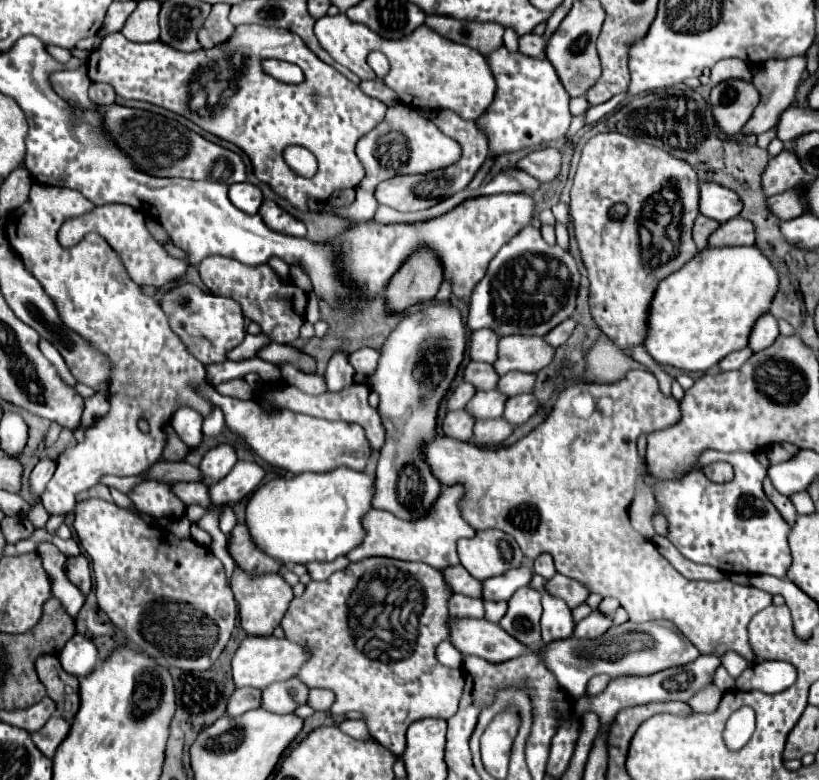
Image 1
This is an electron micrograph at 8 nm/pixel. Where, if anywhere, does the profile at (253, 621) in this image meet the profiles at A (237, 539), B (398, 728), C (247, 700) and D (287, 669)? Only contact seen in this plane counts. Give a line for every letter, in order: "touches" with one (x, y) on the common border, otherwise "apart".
A: touches (256, 576)
B: touches (286, 610)
C: apart
D: touches (258, 636)

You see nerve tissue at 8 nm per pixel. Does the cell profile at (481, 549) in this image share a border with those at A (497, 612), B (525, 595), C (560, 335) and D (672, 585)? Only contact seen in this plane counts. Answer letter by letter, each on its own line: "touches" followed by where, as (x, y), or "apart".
A: apart
B: apart
C: apart
D: touches (507, 534)

